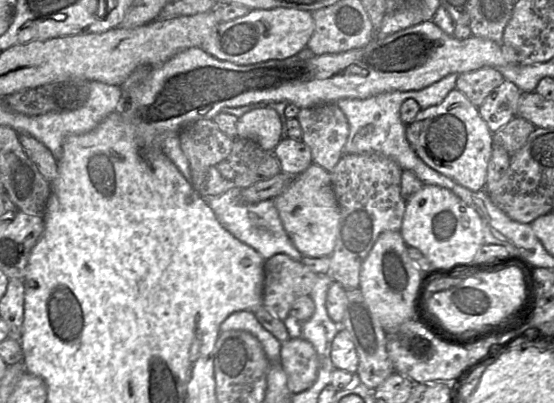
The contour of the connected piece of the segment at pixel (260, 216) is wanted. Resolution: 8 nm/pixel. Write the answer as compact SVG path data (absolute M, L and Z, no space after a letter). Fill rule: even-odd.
M233 187L222 195L206 199L223 228L234 238L254 249L264 261L276 254L285 254L291 259L301 262L303 256L286 234L274 199L255 204L244 204L240 200L240 193L240 188Z

